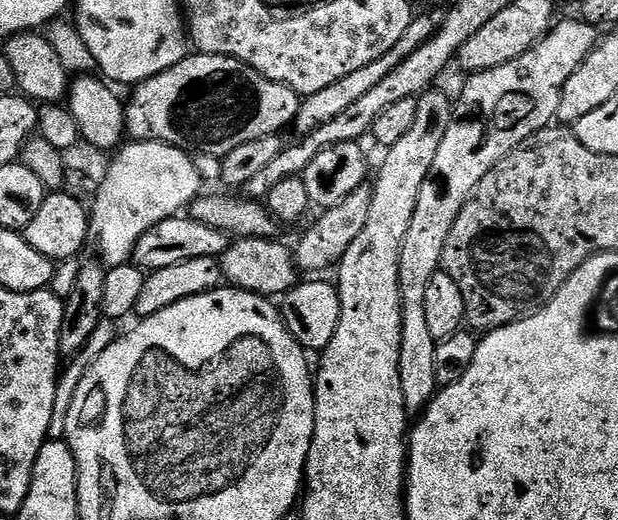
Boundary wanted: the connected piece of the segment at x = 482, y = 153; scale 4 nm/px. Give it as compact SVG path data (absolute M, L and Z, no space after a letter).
M573 19L573 21L558 20L553 28L546 33L545 37L536 41L527 51L523 51L523 55L519 55L519 59L511 59L511 63L503 63L503 67L491 67L482 73L470 73L464 78L466 80L465 86L462 87L461 94L455 97L453 118L447 127L447 135L443 135L443 143L439 143L439 152L435 154L435 163L431 163L431 171L427 171L427 179L423 179L423 187L419 187L419 199L415 202L415 215L411 219L411 227L407 227L407 235L403 239L403 247L399 251L399 291L401 292L399 383L403 383L403 403L405 404L406 414L420 415L424 413L425 408L439 392L439 386L435 379L435 351L437 350L438 341L431 335L431 330L427 328L425 304L423 302L427 291L427 283L431 283L431 275L435 275L441 269L443 247L447 247L447 235L451 235L451 227L455 227L455 219L459 219L459 211L463 211L463 203L467 203L467 199L471 195L473 188L479 183L479 179L483 179L483 175L487 175L487 171L491 171L491 167L495 167L495 163L499 163L499 159L503 159L512 149L519 147L519 143L523 143L531 135L535 135L541 129L550 128L551 122L556 118L559 111L559 95L563 91L563 83L567 83L567 79L571 79L571 75L575 75L575 71L581 66L583 59L587 59L587 55L591 55L591 51L597 46L598 40L598 29L583 23L579 19Z

